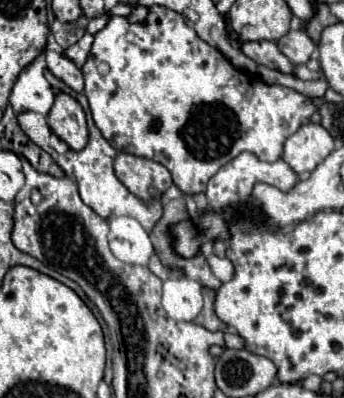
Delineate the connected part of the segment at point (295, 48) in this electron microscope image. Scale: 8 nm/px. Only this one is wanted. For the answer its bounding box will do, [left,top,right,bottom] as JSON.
[278,30,314,64]

